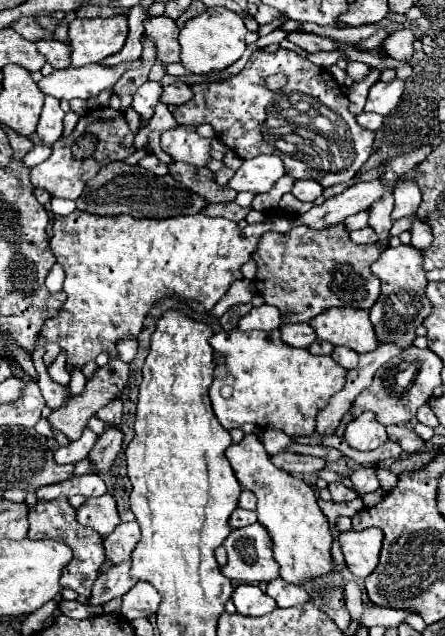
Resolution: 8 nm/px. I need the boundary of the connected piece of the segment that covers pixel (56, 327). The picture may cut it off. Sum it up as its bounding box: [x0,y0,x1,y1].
[39,179,395,369]

